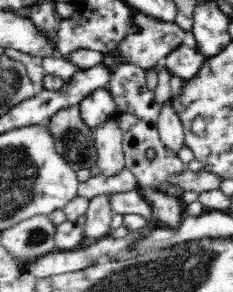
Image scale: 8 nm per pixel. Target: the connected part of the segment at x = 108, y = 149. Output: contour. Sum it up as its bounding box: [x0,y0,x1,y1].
[94,119,126,177]

